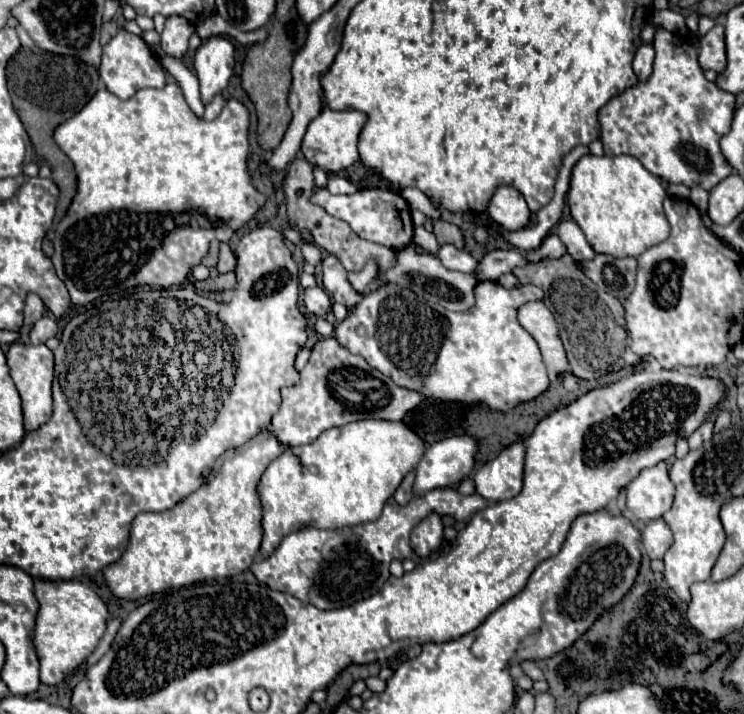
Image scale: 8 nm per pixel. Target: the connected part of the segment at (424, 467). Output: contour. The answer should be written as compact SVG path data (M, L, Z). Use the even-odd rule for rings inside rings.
M448 437L432 443L416 467L414 495L458 485L472 471L476 449L472 437Z

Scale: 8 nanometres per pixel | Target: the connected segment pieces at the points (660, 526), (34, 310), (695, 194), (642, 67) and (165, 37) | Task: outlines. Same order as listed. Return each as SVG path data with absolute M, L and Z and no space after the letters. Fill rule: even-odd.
M654 519L642 529L642 545L650 559L664 559L664 551L672 545L672 531L664 519Z
M30 293L26 299L26 307L24 307L24 325L20 327L20 333L28 333L30 325L34 321L38 321L44 315L44 303L36 293Z
M694 187L694 189L692 189L690 201L706 215L706 211L708 211L708 193L706 193L702 187Z
M642 43L636 51L634 57L634 73L638 75L640 81L646 81L652 73L652 63L654 63L654 47L650 43Z
M178 15L168 17L166 27L162 31L162 43L160 43L162 51L170 57L182 59L188 51L188 39L192 33L194 33L194 27L184 17L178 17Z

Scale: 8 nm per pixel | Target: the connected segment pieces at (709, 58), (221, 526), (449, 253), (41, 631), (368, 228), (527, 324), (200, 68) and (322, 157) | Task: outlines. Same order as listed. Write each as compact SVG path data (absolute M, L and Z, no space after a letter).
M714 25L704 37L700 37L700 67L712 69L716 73L724 71L726 67L726 47L724 47L724 27Z
M264 429L246 445L224 453L204 485L176 507L160 513L140 513L138 523L132 523L130 543L122 557L102 571L110 593L136 601L166 589L246 571L258 557L262 541L262 505L256 485L268 463L284 451L286 447Z
M446 249L446 251L440 251L438 253L442 265L446 269L454 269L454 271L462 271L462 273L470 273L470 275L476 275L476 267L478 267L478 261L464 253L464 251L456 251L456 249Z
M36 579L34 595L40 603L34 625L34 647L40 659L40 681L44 685L60 685L96 649L106 631L108 611L102 599L80 581Z
M318 189L312 195L312 203L324 207L330 215L346 221L360 237L380 243L390 249L402 249L412 243L414 227L410 219L408 203L394 191L388 189L362 189L354 195L332 195L328 189Z
M532 301L520 307L518 311L520 325L536 339L542 359L548 367L548 373L566 373L568 371L568 359L566 351L560 341L560 331L554 315L548 311L548 307L542 301Z
M224 37L206 39L194 57L196 77L200 81L202 103L208 105L214 95L222 93L232 77L234 69L234 47Z
M328 107L322 109L322 113L310 121L306 135L302 139L302 155L312 163L314 167L326 171L326 173L340 173L342 169L350 167L358 161L358 135L366 123L366 115L362 111L346 109L346 111L332 111Z

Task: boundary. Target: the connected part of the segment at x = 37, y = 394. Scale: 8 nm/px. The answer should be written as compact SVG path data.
M20 341L12 343L8 353L8 367L12 381L22 399L22 415L24 415L24 429L36 431L52 417L52 379L54 379L54 357L46 345L24 345Z

